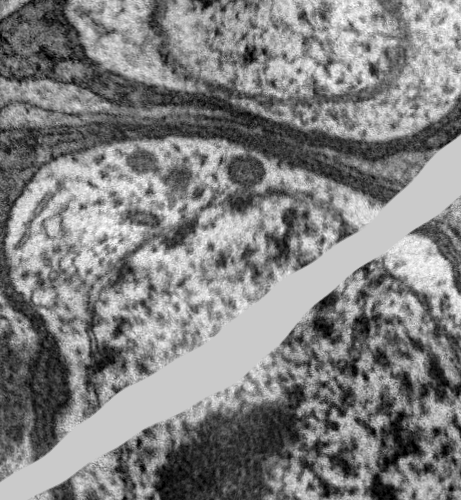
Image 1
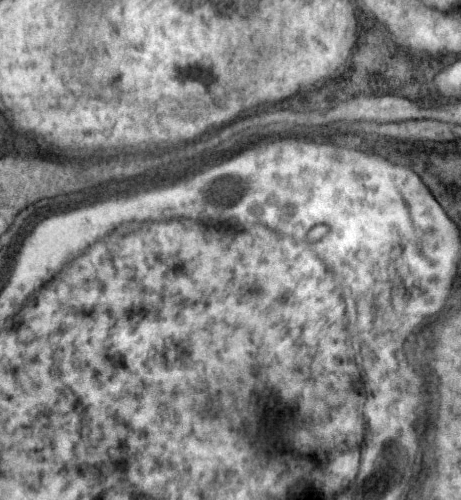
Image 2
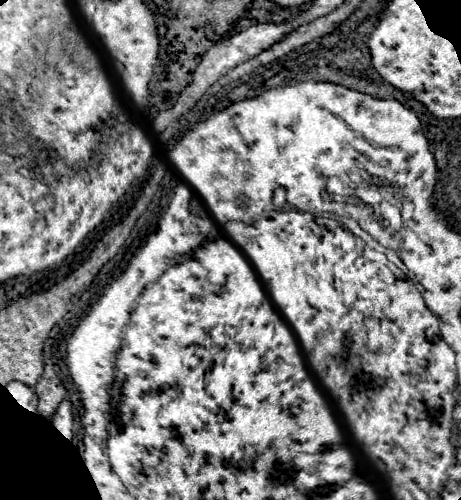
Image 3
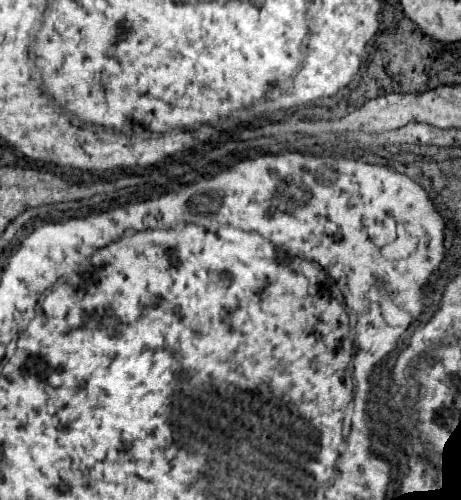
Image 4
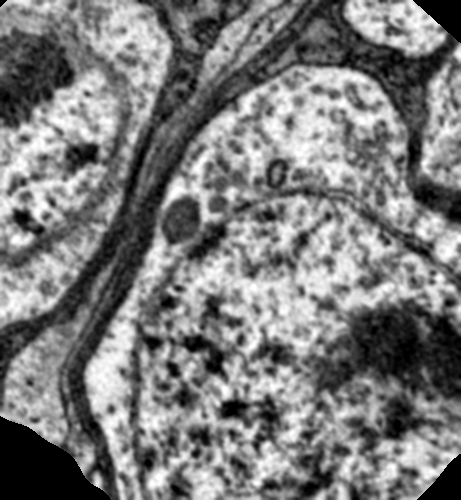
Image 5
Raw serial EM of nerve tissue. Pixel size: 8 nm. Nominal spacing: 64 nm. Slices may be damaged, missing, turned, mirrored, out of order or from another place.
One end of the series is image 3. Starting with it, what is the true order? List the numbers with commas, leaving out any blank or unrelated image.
3, 2, 5, 1, 4

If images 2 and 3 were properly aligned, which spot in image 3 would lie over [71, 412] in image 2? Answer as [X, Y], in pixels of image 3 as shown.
[221, 472]

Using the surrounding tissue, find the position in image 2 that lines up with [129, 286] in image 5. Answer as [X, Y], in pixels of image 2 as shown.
[136, 199]

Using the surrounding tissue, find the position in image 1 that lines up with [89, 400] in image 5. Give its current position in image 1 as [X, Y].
[440, 254]

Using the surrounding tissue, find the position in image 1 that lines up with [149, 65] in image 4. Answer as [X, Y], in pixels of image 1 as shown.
[295, 45]

